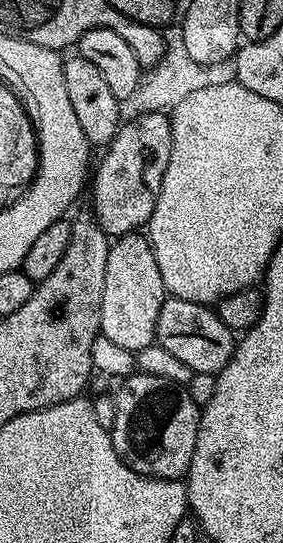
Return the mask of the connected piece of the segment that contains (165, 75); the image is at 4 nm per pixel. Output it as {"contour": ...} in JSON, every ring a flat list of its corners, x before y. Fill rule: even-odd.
{"contour":[[182,24,169,25,163,34,167,42,165,55,151,71,144,74,136,90,128,98,119,102,119,114,124,120,136,118,139,114,170,111,194,91,201,91,204,87,224,86,225,83,236,82,236,63,233,59,203,65,190,58,189,51,186,50]]}

